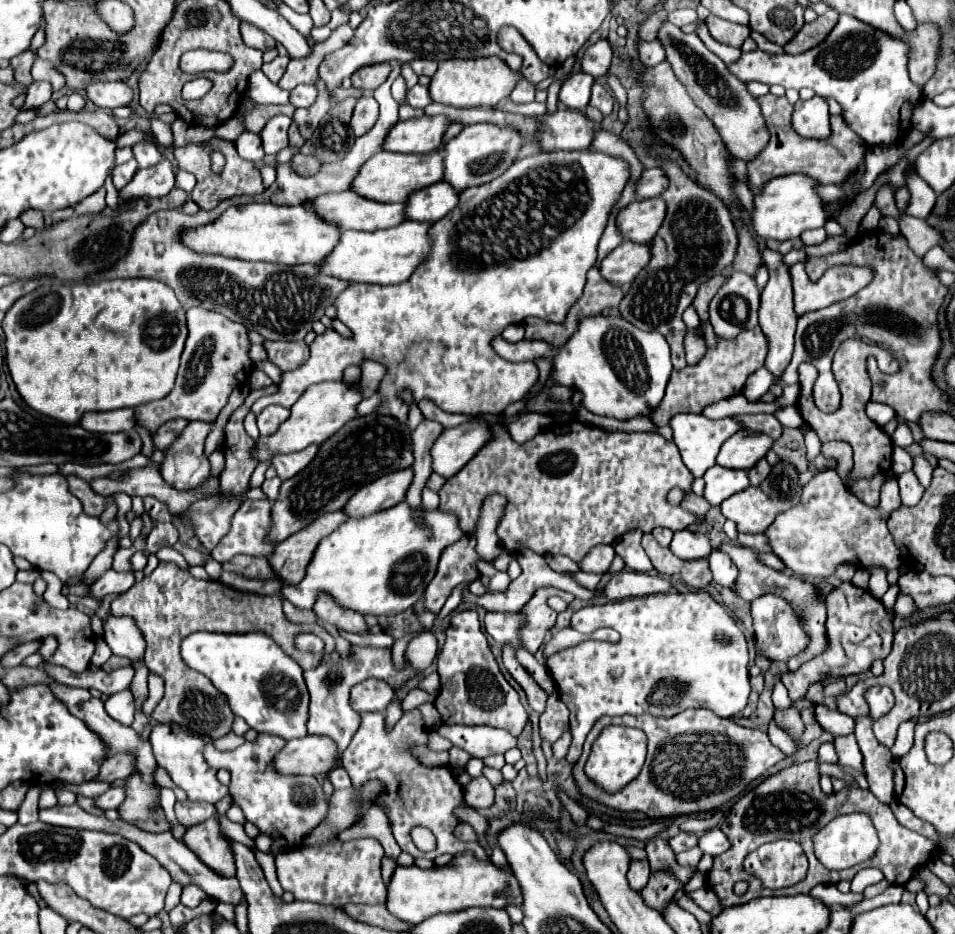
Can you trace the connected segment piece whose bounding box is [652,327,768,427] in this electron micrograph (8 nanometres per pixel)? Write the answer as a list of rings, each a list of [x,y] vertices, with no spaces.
[[[746,329],[732,339],[716,337],[716,345],[706,349],[706,355],[696,363],[682,371],[672,371],[672,377],[666,387],[666,395],[660,407],[652,413],[652,419],[658,427],[668,425],[668,421],[676,413],[702,413],[706,405],[712,405],[720,399],[732,397],[742,393],[746,379],[764,365],[764,357],[768,353],[768,339],[764,337],[762,329]]]

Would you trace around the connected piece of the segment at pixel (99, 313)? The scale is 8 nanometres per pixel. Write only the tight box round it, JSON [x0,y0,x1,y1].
[2,279,188,425]

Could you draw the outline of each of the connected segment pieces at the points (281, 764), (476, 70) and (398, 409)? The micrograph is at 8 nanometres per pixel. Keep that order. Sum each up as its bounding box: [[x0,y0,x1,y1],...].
[[274,735,340,775],[428,57,522,109],[252,151,630,421]]

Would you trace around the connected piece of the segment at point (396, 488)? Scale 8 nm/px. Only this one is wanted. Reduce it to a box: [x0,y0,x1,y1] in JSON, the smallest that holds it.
[344,467,412,517]

